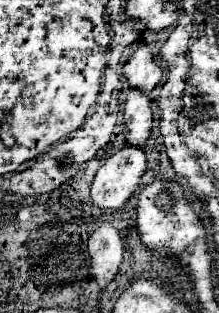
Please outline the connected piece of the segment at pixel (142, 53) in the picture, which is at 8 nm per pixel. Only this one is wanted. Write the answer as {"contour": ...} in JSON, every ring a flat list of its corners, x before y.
{"contour":[[140,43,140,47,134,51,134,55,124,65,124,77,128,79,132,89,150,93,162,79,162,69,158,67,150,47,146,43]]}

